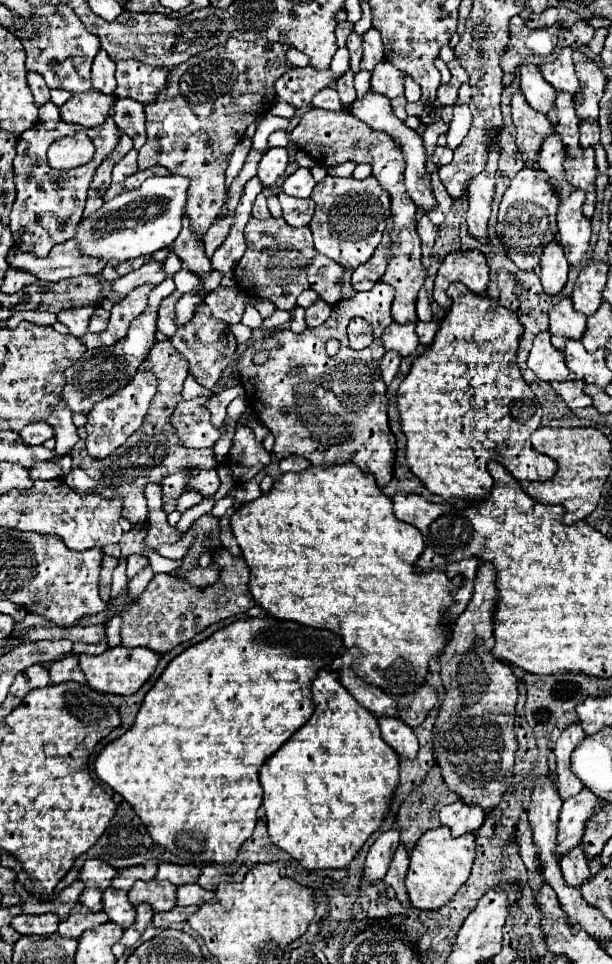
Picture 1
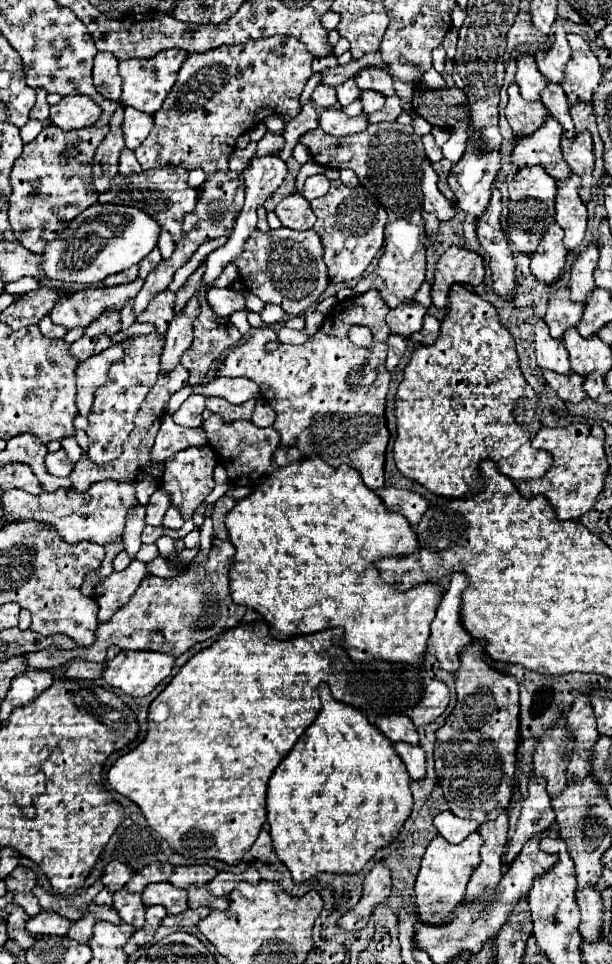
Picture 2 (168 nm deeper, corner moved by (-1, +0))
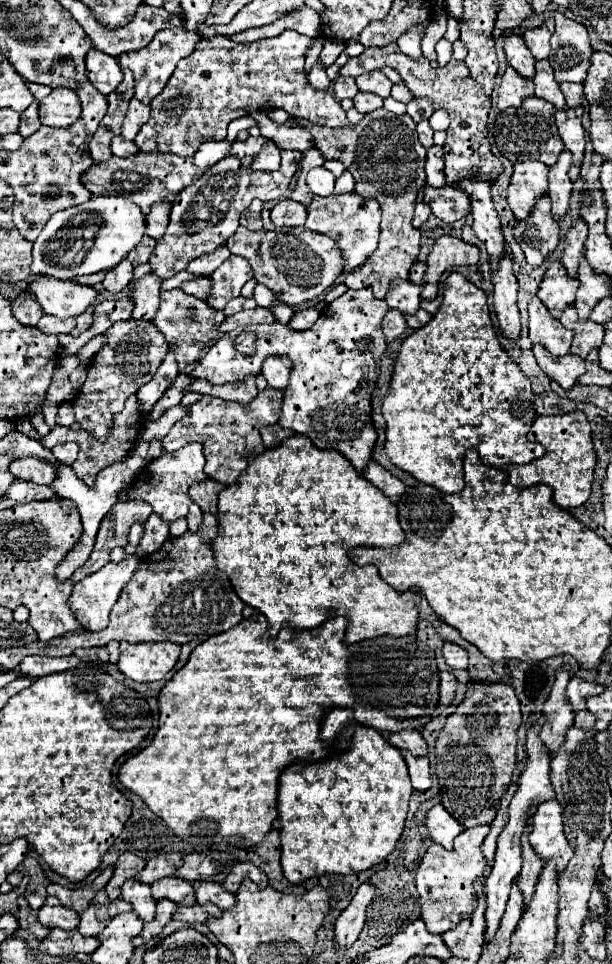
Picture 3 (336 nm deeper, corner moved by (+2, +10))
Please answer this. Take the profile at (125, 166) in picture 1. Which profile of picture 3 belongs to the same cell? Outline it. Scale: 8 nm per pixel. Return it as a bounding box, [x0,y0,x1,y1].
[110,136,138,158]

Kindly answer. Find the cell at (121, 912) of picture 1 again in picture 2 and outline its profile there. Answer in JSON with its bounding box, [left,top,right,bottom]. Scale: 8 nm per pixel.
[113,888,145,928]

